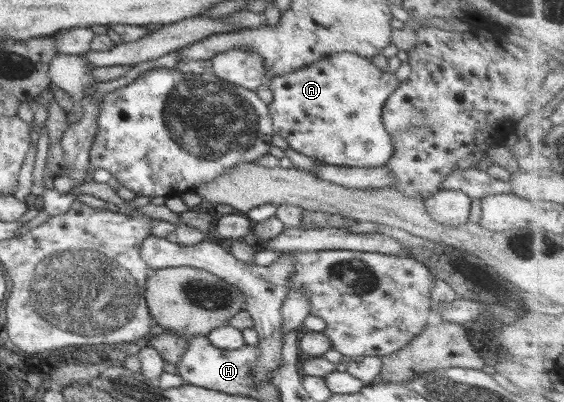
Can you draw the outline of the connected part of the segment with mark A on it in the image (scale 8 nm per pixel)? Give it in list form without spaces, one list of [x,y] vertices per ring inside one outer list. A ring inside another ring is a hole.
[[[339,52],[319,61],[273,77],[268,83],[271,90],[271,103],[268,113],[272,120],[274,134],[285,139],[293,151],[319,161],[325,165],[351,168],[379,168],[385,166],[393,154],[392,142],[381,122],[381,108],[389,94],[395,91],[399,81],[393,73],[383,72],[371,64],[368,58],[355,53]]]

